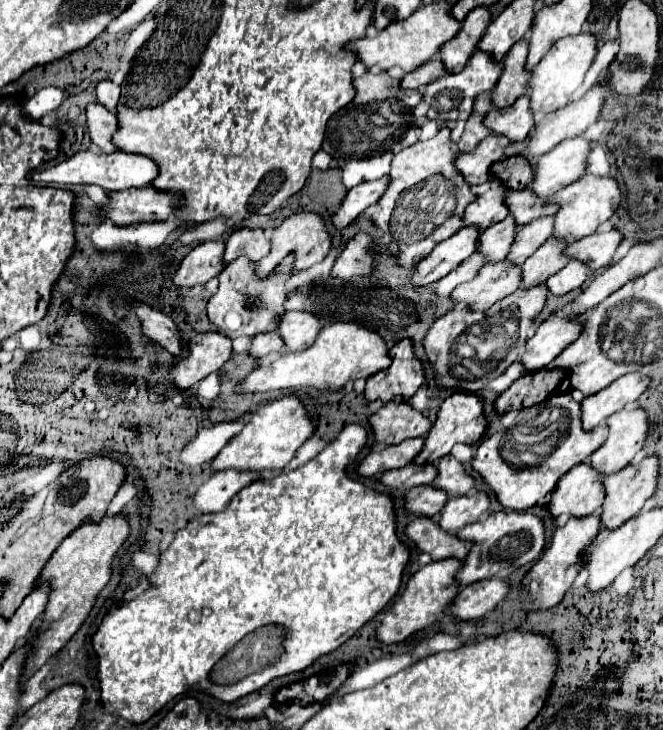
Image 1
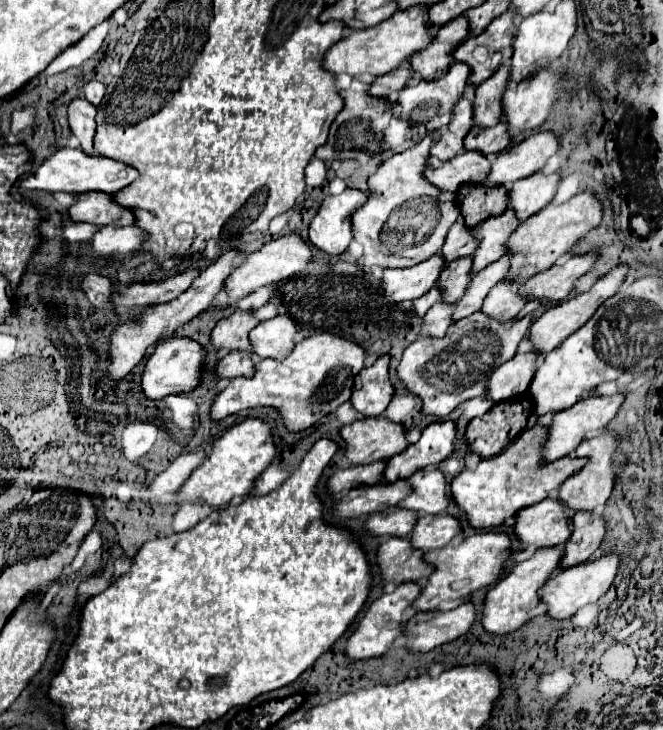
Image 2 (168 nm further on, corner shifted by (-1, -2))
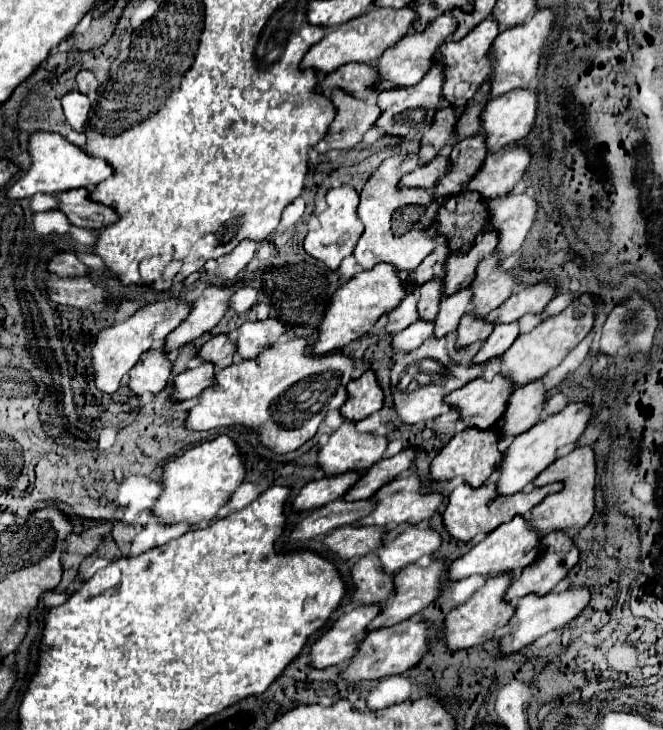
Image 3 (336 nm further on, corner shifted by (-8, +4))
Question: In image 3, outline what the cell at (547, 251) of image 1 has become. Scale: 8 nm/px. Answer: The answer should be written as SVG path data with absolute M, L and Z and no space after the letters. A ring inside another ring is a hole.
M467 312L465 316L461 316L459 326L457 326L457 342L455 348L467 348L473 342L485 340L491 332L493 332L493 324L487 324L483 320L473 320L473 316Z

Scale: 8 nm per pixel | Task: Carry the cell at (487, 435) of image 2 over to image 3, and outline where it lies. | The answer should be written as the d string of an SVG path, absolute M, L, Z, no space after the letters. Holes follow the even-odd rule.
M467 428L451 438L451 442L435 456L435 460L429 466L429 478L431 484L437 482L449 482L457 476L465 480L471 488L481 488L481 484L487 482L487 478L499 468L503 454L497 450L499 446L499 432L497 430L477 430L477 428Z

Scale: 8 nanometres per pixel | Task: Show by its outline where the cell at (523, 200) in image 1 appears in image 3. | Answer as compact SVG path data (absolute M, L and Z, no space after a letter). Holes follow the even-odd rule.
M485 232L483 238L477 244L473 244L473 248L467 254L457 252L457 256L453 254L449 256L443 276L445 296L451 296L453 292L459 292L471 284L477 264L495 250L495 242L497 242L495 232Z

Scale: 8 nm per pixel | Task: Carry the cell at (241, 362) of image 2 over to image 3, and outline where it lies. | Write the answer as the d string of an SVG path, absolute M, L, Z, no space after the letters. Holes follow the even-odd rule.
M201 364L193 370L187 370L187 372L179 374L173 380L171 400L183 402L183 400L191 400L191 398L199 396L205 388L209 388L213 384L215 372L217 372L217 368L213 364Z

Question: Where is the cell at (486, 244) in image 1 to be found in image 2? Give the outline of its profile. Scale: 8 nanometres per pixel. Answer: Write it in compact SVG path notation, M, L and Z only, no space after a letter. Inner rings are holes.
M468 256L468 258L458 258L458 262L450 262L450 266L442 270L442 276L438 280L438 286L444 288L442 300L458 302L458 298L462 298L466 286L474 278L474 274L470 274L470 266L472 262Z

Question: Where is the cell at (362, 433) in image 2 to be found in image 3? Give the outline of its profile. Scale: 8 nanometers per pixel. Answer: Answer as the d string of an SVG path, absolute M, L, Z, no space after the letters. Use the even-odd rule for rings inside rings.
M345 420L339 430L335 430L319 448L317 466L327 476L343 472L365 472L383 456L385 448L385 436L359 434L355 430L355 424Z

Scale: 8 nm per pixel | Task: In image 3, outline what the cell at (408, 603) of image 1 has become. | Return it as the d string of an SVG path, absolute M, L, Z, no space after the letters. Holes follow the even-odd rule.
M357 606L347 614L341 614L325 632L321 632L311 644L313 668L327 668L343 664L353 658L359 642L365 638L365 626L379 614L377 606Z

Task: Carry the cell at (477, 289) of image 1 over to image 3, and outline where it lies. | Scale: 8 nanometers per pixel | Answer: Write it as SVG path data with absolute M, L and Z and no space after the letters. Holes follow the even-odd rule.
M417 320L409 328L397 332L395 336L391 336L391 348L395 352L411 352L417 346L421 346L431 334L433 334L433 322Z

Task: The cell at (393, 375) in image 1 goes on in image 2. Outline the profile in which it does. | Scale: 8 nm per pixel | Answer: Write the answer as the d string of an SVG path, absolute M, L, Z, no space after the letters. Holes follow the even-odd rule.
M380 356L354 380L352 404L364 416L380 416L394 396L394 384L388 376L388 366L390 356Z

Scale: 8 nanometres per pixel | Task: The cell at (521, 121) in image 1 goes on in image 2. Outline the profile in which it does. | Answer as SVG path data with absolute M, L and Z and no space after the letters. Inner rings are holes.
M500 122L492 128L474 126L464 138L464 146L468 150L480 150L482 154L500 154L510 146L510 130L506 130L506 122Z

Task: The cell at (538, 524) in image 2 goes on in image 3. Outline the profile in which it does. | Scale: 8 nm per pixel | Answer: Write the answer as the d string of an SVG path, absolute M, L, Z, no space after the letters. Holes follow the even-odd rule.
M515 516L511 522L495 528L485 540L481 540L465 556L453 560L447 566L445 582L459 582L463 578L475 576L475 574L491 576L491 574L501 574L501 572L521 572L521 568L529 566L537 558L537 544L539 544L537 532L533 532L527 526L527 520L523 516Z

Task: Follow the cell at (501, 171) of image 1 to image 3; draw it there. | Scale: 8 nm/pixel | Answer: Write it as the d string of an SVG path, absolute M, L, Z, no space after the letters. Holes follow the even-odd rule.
M463 192L453 198L455 206L449 210L449 198L441 204L435 228L439 236L445 236L451 254L469 252L475 236L487 224L487 208L479 194Z

